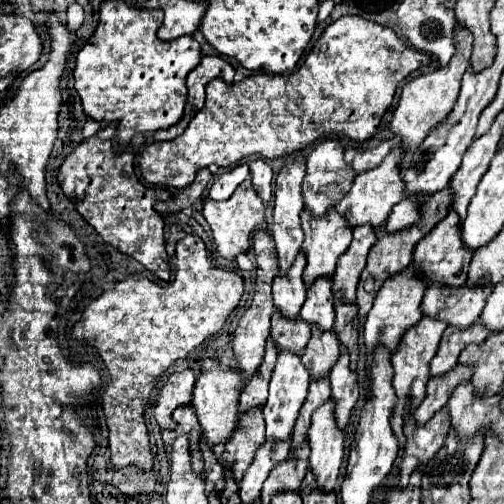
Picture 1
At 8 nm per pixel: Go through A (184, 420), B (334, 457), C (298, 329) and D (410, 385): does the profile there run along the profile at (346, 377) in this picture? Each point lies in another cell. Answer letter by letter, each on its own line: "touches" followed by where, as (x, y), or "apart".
A: apart
B: touches (334, 415)
C: apart
D: apart

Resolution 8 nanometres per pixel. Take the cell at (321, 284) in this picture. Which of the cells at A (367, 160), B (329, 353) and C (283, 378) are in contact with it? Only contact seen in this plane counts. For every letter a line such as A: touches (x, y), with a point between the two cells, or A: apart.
A: apart
B: touches (322, 328)
C: apart

